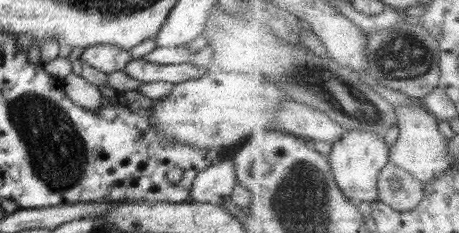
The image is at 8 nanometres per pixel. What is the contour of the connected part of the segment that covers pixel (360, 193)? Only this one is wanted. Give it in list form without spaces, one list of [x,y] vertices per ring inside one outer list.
[[[366,130],[347,131],[338,142],[332,145],[330,156],[338,184],[346,196],[355,202],[371,202],[380,198],[380,174],[391,162],[391,146],[384,134]]]

